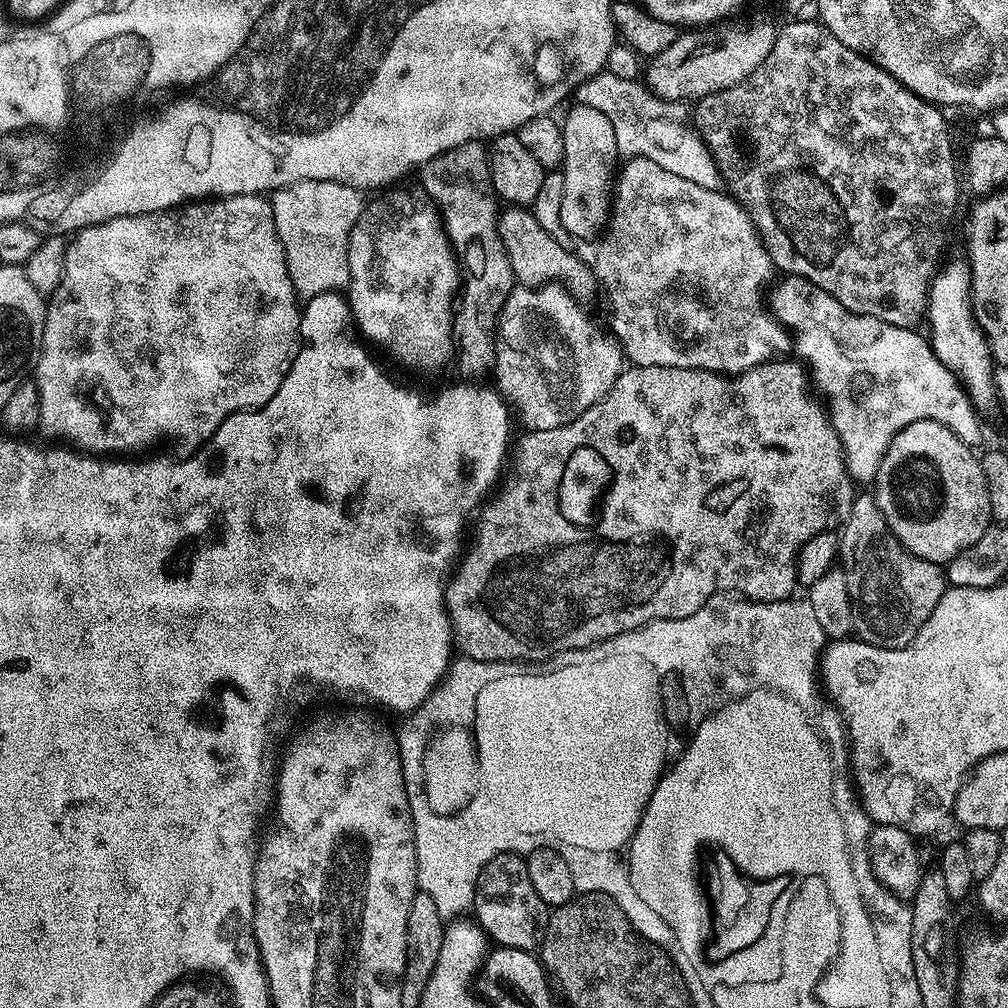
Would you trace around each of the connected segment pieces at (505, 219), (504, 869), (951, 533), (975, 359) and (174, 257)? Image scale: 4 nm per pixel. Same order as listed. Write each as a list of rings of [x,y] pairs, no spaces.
[[[507,205],[497,215],[496,229],[502,238],[503,248],[511,262],[513,277],[525,287],[536,287],[547,282],[564,282],[580,270],[580,262],[569,248],[554,241],[537,224],[531,209],[521,205]]]
[[[515,852],[498,854],[498,858],[486,862],[476,883],[471,911],[476,912],[475,923],[480,925],[493,945],[523,952],[539,949],[550,915],[548,905],[538,898],[538,890],[530,886],[527,859]]]
[[[933,420],[916,422],[893,438],[874,481],[876,501],[894,535],[918,558],[926,558],[941,566],[962,554],[962,550],[974,546],[993,523],[980,456],[968,447],[944,424]]]
[[[964,262],[947,264],[937,271],[935,279],[932,280],[932,289],[928,292],[926,320],[932,323],[930,343],[936,351],[936,357],[956,373],[967,389],[991,389],[994,384],[994,361],[988,351],[988,340],[984,331],[972,317],[970,269]]]
[[[260,194],[255,196],[208,198],[203,202],[189,202],[183,206],[167,208],[164,212],[147,212],[141,216],[123,216],[122,218],[114,218],[113,220],[102,222],[101,224],[95,224],[89,228],[83,228],[83,230],[75,233],[75,235],[68,240],[62,282],[57,286],[55,292],[52,293],[50,299],[47,301],[47,306],[48,317],[46,318],[46,326],[42,334],[40,358],[37,360],[34,369],[34,379],[38,385],[38,392],[40,394],[39,427],[41,429],[44,428],[45,434],[48,436],[65,436],[65,438],[68,439],[65,441],[68,441],[77,449],[83,450],[89,454],[136,454],[139,453],[136,452],[139,448],[148,448],[155,440],[160,440],[163,436],[169,436],[172,440],[181,440],[181,442],[188,447],[188,450],[199,448],[205,440],[210,439],[210,437],[216,433],[218,426],[227,416],[233,416],[236,412],[246,412],[266,406],[266,402],[270,402],[270,398],[274,398],[274,394],[278,394],[278,386],[282,386],[282,382],[290,370],[294,358],[298,358],[302,343],[300,339],[300,318],[302,315],[302,308],[298,303],[298,293],[290,278],[286,254],[284,253],[282,242],[278,238],[278,230],[276,229],[271,203]]]

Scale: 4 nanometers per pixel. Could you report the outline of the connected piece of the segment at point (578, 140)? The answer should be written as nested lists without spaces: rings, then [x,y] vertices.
[[[588,104],[574,106],[561,123],[564,154],[561,221],[566,232],[580,242],[597,239],[607,227],[611,216],[611,190],[620,155],[614,128],[604,112],[594,110]]]

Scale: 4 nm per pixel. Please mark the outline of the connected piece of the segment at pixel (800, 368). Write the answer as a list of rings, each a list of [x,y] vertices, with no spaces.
[[[777,358],[768,361],[767,364],[760,364],[751,368],[749,372],[741,373],[735,378],[725,378],[723,375],[714,372],[703,372],[699,368],[674,368],[672,366],[635,366],[625,367],[620,373],[616,384],[602,399],[594,402],[590,410],[586,410],[574,422],[566,426],[558,426],[554,430],[531,430],[525,431],[524,437],[520,440],[520,446],[515,447],[514,460],[516,456],[516,473],[512,481],[501,492],[500,498],[485,512],[480,522],[480,533],[476,536],[476,542],[471,543],[470,549],[459,563],[454,577],[449,581],[446,589],[446,603],[448,606],[448,618],[452,622],[452,634],[454,644],[460,648],[465,657],[469,660],[485,660],[486,662],[543,662],[559,652],[569,652],[579,648],[588,648],[592,644],[600,644],[604,640],[614,638],[623,632],[629,632],[635,628],[641,628],[651,620],[677,620],[694,614],[712,596],[717,594],[739,594],[750,600],[786,600],[793,595],[792,592],[798,588],[796,578],[796,560],[800,557],[800,548],[810,542],[820,532],[830,532],[839,529],[844,520],[850,514],[852,504],[857,498],[858,488],[854,483],[852,475],[848,473],[848,463],[844,460],[844,446],[840,436],[836,433],[836,427],[832,425],[831,415],[812,397],[813,385],[810,383],[810,372],[799,359]]]

